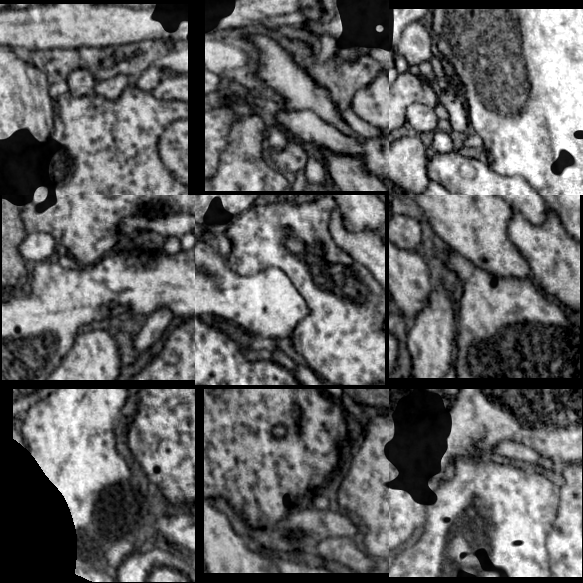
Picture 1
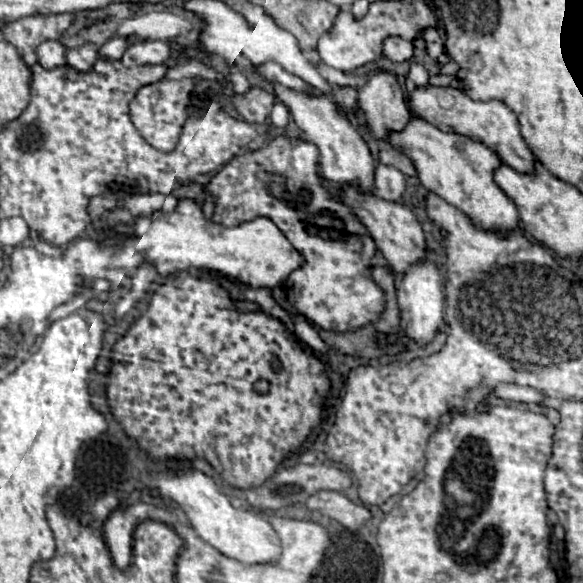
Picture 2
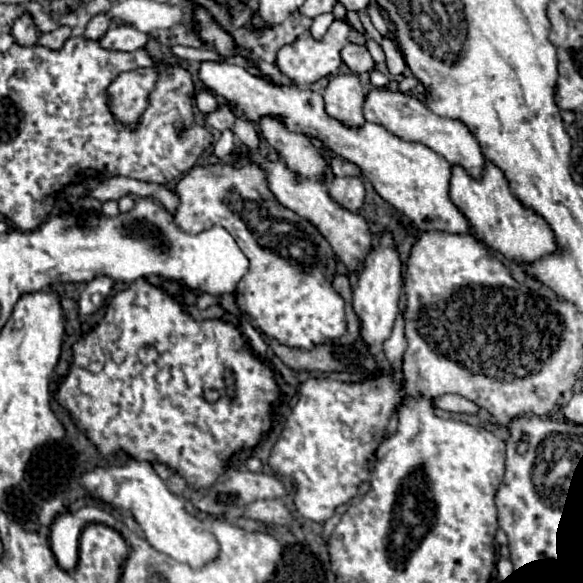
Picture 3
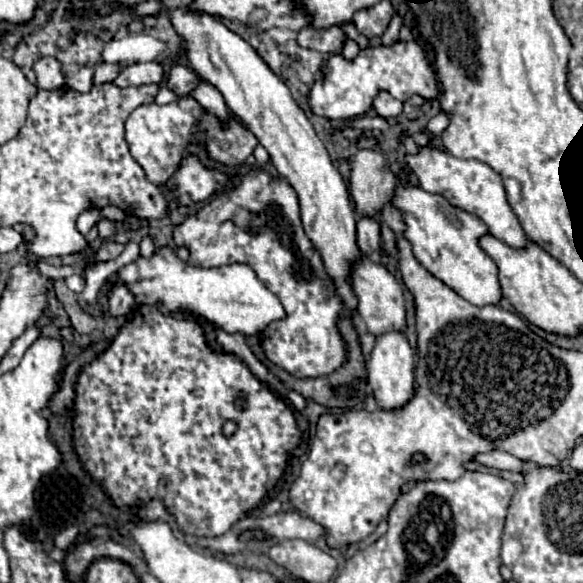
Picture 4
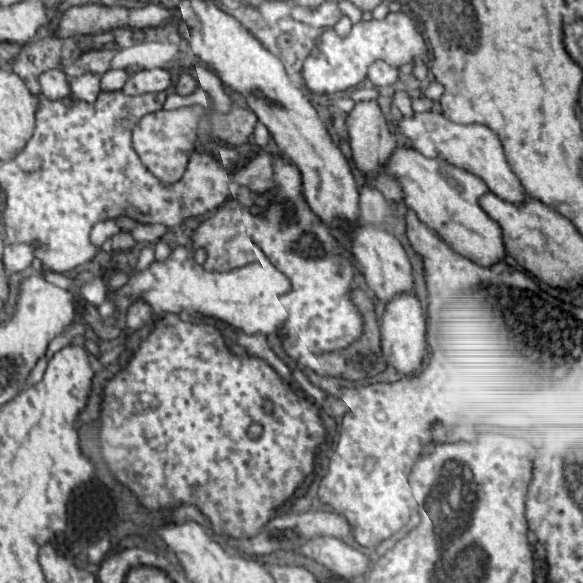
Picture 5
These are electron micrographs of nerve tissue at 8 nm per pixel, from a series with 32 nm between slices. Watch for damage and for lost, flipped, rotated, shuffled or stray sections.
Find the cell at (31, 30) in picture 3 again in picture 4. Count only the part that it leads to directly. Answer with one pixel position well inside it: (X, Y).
(50, 77)

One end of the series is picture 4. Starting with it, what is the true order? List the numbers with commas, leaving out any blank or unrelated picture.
4, 5, 2, 1, 3

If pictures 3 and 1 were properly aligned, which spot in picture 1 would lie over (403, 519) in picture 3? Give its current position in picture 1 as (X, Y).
(455, 563)

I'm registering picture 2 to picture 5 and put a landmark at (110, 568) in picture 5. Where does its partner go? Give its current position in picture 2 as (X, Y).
(118, 523)

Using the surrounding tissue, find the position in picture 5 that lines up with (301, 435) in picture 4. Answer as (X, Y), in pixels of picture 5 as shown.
(328, 431)

